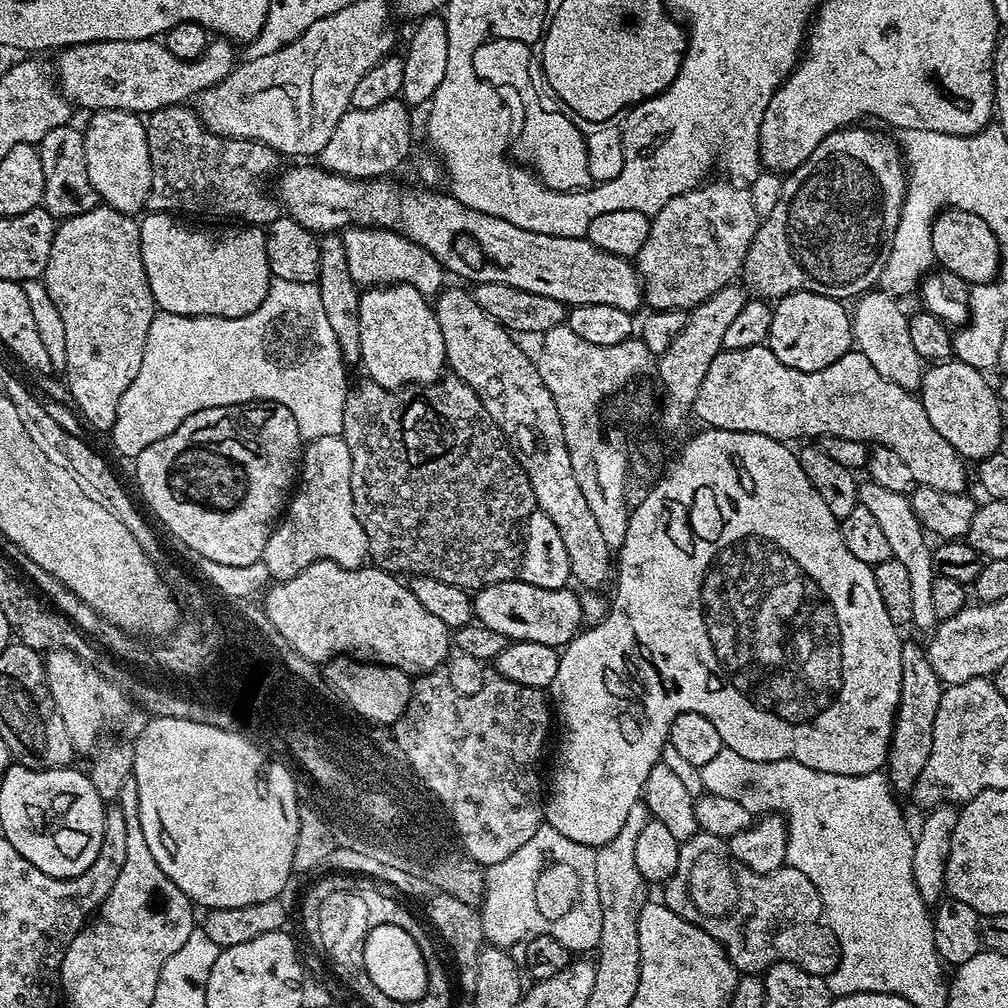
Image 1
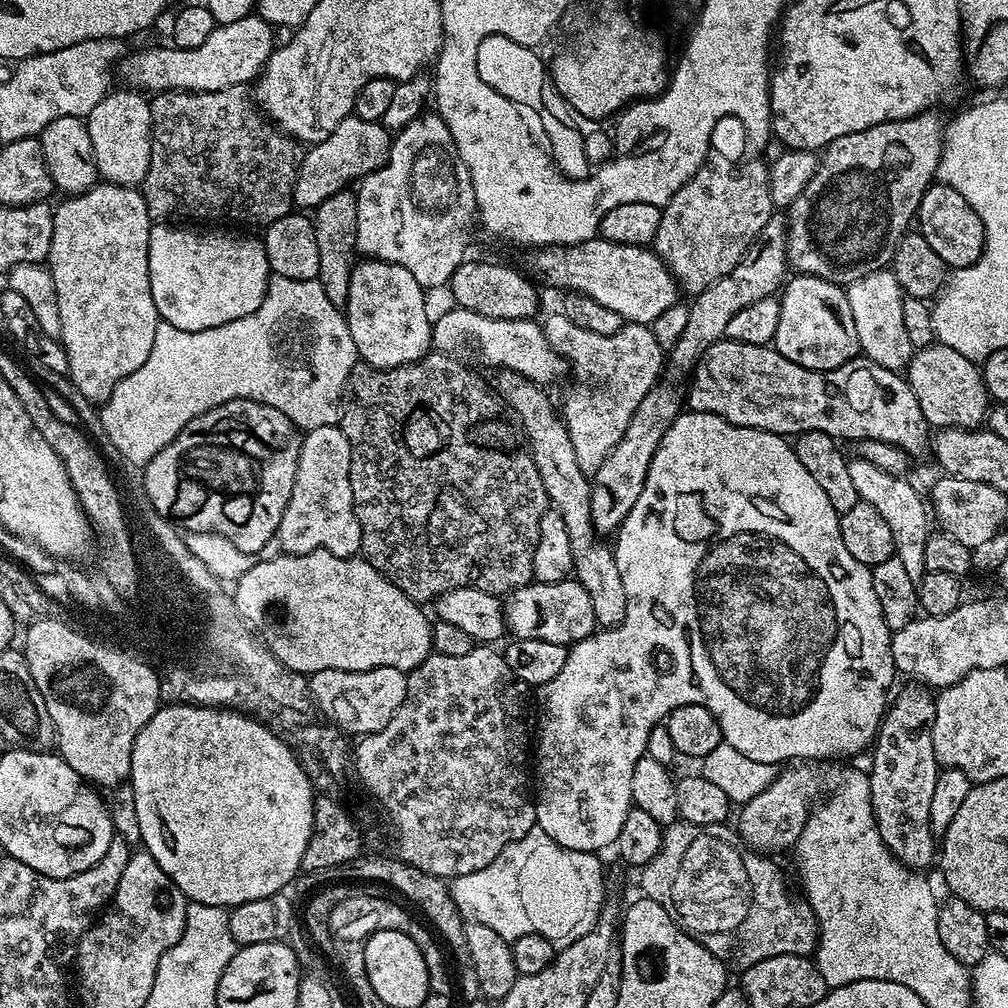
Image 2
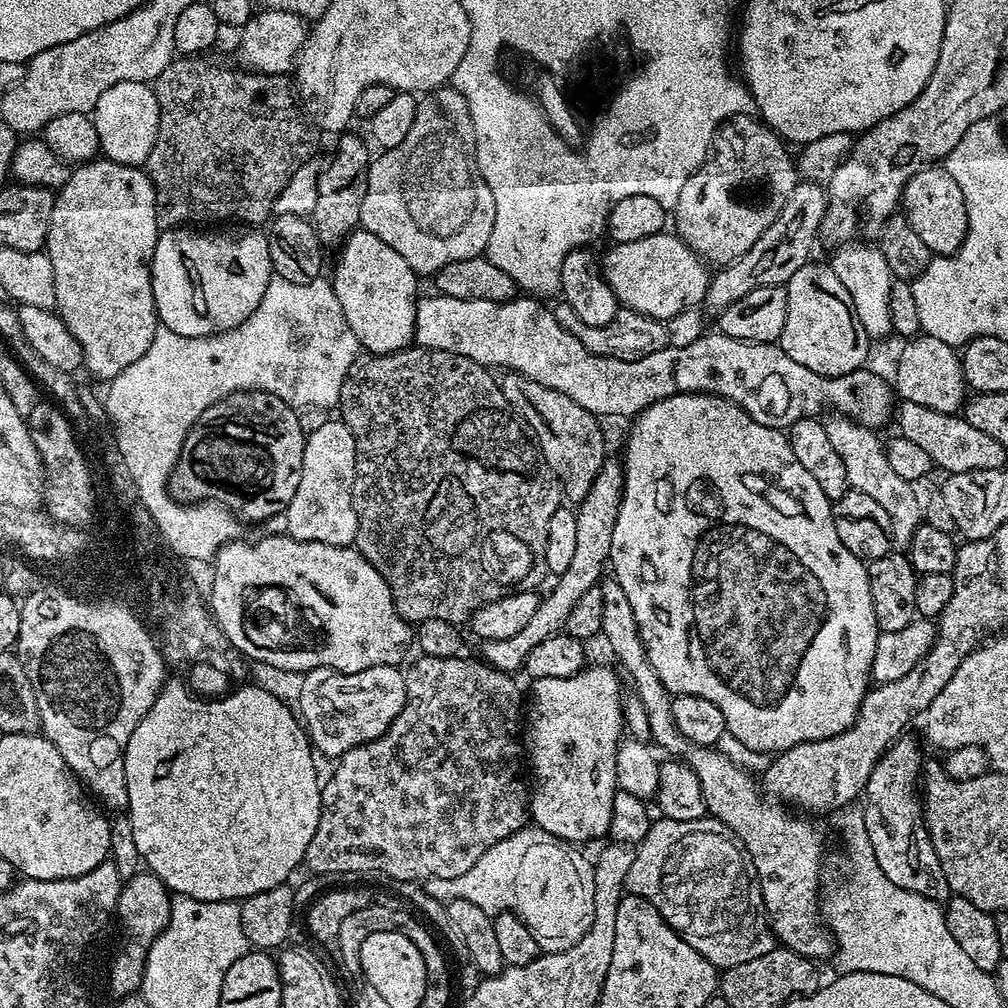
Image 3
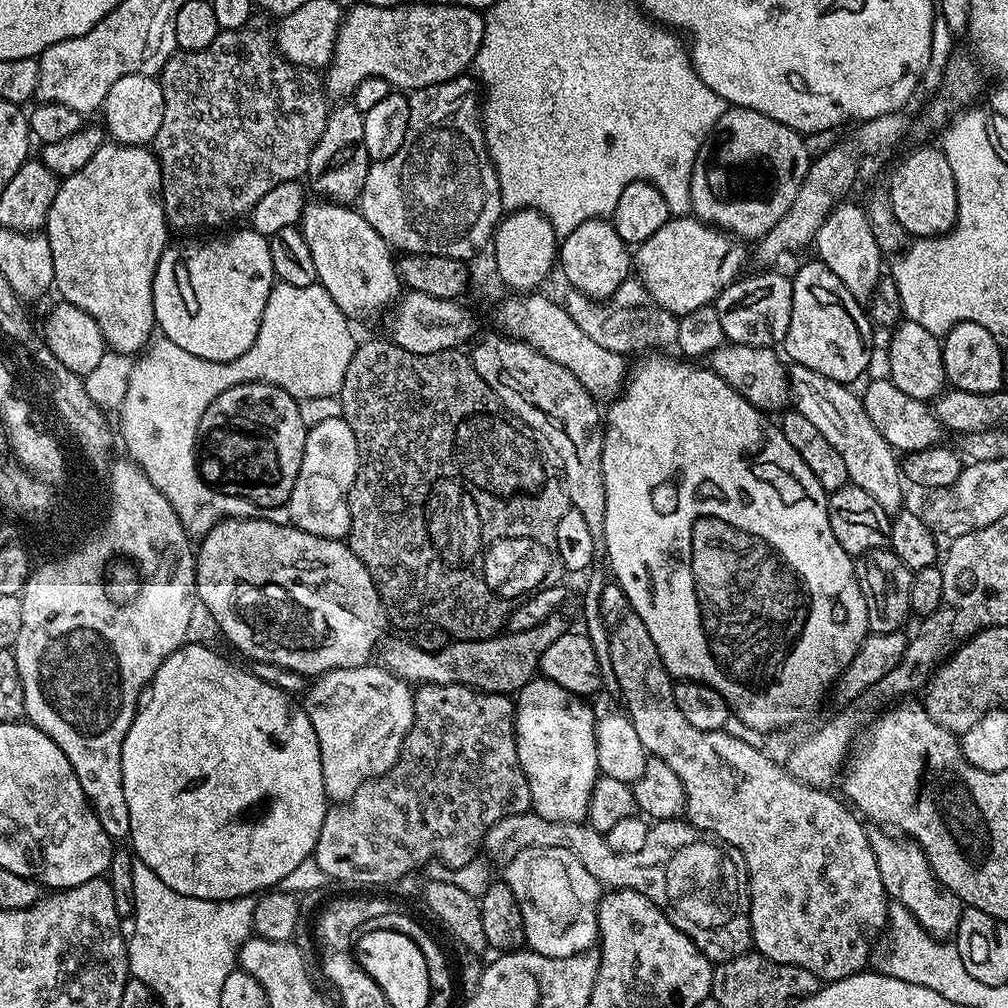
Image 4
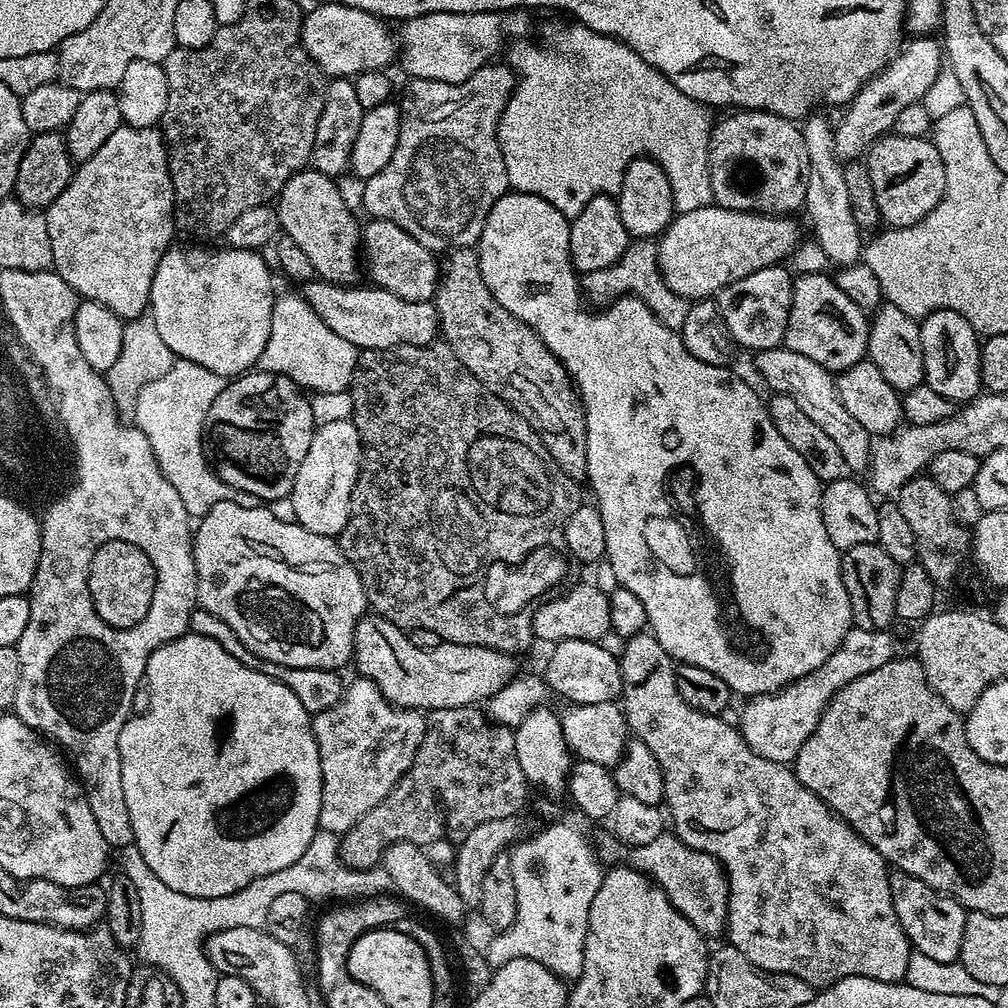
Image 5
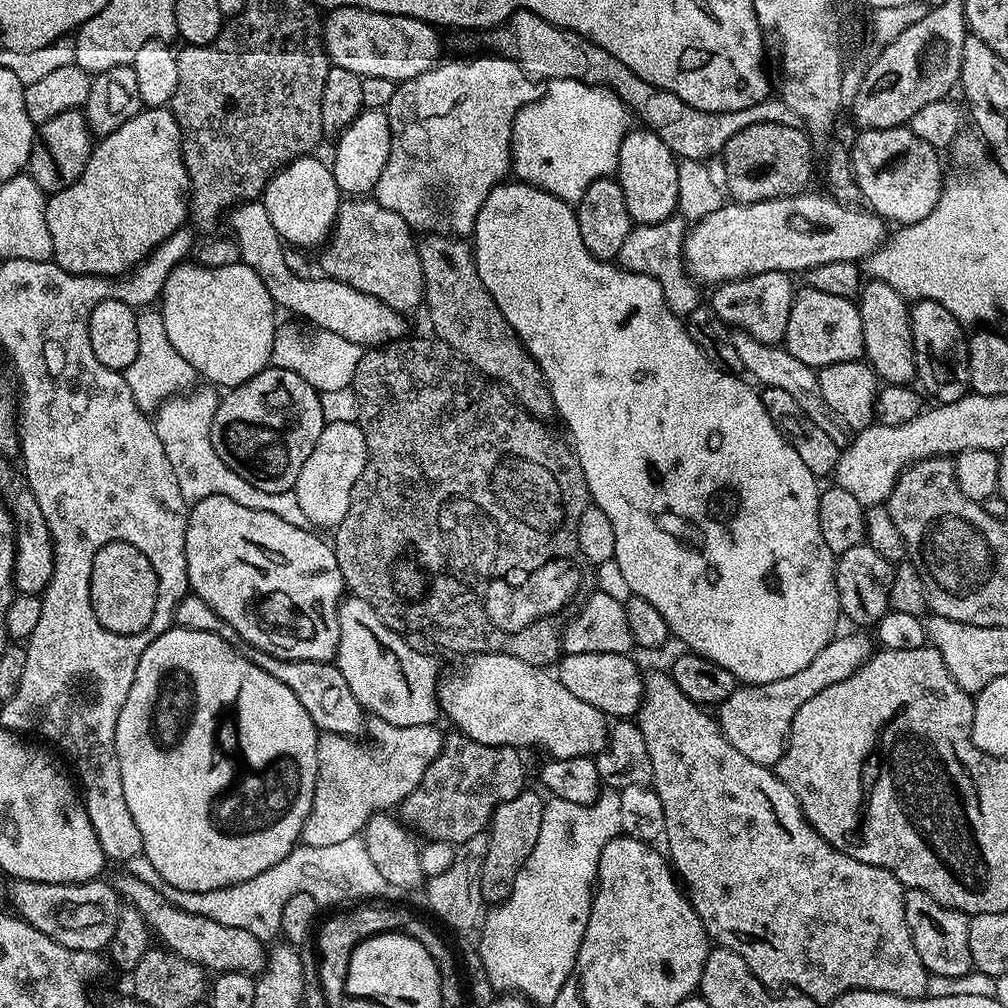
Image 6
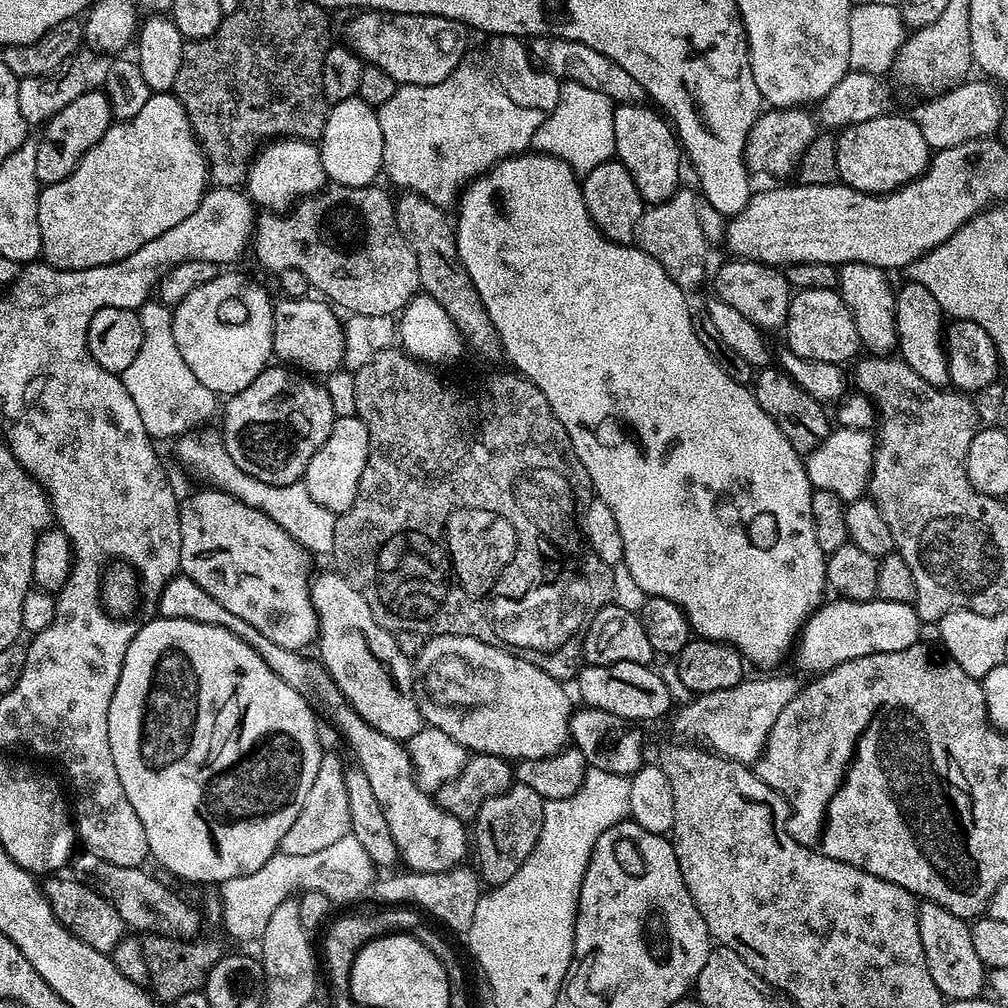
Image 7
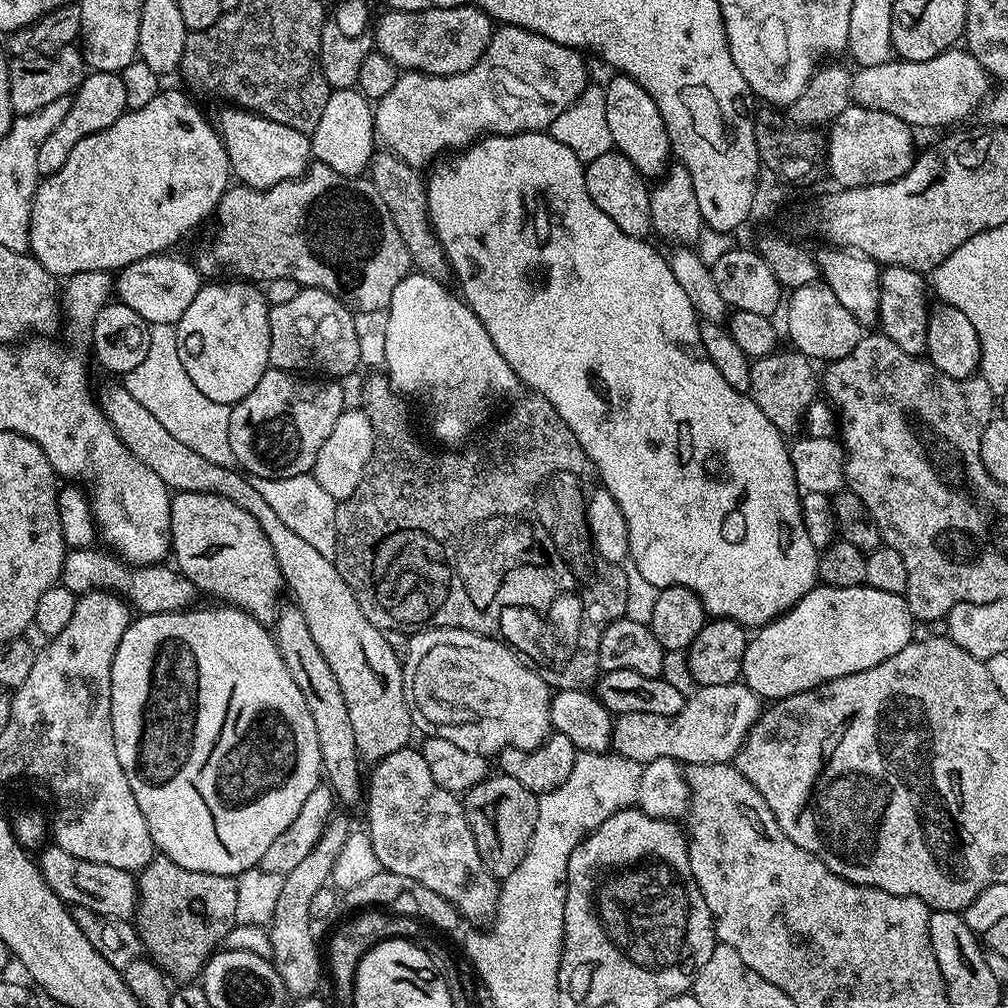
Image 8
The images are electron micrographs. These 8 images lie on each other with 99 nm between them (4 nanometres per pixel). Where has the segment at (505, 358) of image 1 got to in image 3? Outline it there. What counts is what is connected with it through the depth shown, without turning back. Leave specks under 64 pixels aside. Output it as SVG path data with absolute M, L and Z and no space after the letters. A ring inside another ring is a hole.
M615 578L601 579L598 587L602 594L600 630L603 639L608 639L609 650L620 659L621 666L628 671L636 687L636 696L648 719L651 743L657 749L665 748L669 757L682 758L694 770L694 774L698 774L698 782L702 782L702 798L706 798L708 807L707 815L713 816L720 823L717 825L727 829L750 854L756 876L760 880L764 910L768 913L768 922L777 941L791 952L802 954L813 962L821 962L827 956L829 959L834 952L834 941L828 925L822 922L824 836L819 826L812 821L815 819L797 814L791 807L765 795L757 777L747 768L740 768L730 762L730 758L726 758L719 747L703 748L691 744L684 737L674 722L672 696L666 686L662 686L662 678L658 678L646 654L634 610L630 607L630 598L626 598L626 590L622 590Z

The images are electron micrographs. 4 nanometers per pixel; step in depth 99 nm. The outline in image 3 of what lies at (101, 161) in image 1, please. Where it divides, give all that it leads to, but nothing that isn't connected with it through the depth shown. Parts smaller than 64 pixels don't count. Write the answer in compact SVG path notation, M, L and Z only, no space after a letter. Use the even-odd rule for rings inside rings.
M118 82L102 93L102 98L90 113L94 130L98 130L100 152L119 164L147 165L150 150L154 150L154 138L158 134L160 107L153 85L142 82Z

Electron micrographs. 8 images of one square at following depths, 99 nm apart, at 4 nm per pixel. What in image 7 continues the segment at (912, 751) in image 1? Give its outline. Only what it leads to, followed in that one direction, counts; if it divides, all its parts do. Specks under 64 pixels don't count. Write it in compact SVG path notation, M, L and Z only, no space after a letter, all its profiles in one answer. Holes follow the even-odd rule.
M927 902L917 907L916 913L918 934L922 938L926 966L930 966L930 978L934 978L934 986L938 986L938 990L949 1001L977 999L986 988L986 969L982 958L978 958L974 950L969 921L950 914L950 910L942 910L942 906Z

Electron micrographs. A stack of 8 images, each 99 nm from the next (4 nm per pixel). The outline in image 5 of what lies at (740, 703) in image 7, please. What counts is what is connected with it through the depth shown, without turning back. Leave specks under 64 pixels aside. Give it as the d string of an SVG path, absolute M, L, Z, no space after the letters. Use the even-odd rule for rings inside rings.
M855 626L846 634L838 650L822 664L818 670L795 680L794 683L779 688L765 696L754 696L747 701L744 713L738 719L738 727L744 740L754 750L754 754L762 754L762 758L770 758L770 762L791 765L796 759L798 750L814 734L818 722L822 718L824 708L850 682L870 674L870 670L878 670L878 666L886 666L894 658L892 652L896 644L892 641L891 631L871 632Z

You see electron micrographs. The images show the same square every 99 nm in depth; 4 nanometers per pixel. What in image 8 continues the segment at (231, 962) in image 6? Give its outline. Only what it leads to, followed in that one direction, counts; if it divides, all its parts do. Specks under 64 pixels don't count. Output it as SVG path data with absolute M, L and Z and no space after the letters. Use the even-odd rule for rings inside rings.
M48 847L38 856L40 873L50 890L54 890L60 900L69 906L89 908L94 910L94 914L113 916L119 920L131 921L135 917L138 880L133 873L118 870L118 866L102 866L102 862L86 862L82 858L66 854L66 850L61 848Z

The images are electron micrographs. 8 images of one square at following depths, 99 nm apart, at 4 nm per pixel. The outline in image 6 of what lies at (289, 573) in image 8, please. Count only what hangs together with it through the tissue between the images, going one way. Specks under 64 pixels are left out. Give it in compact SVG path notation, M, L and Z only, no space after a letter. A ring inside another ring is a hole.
M349 595L340 606L340 637L334 663L342 670L342 678L354 690L360 707L365 713L377 720L390 722L390 726L422 726L436 724L440 715L440 701L436 699L436 685L442 675L442 669L436 665L437 657L418 654L407 645L405 637L394 631L371 606L360 596Z

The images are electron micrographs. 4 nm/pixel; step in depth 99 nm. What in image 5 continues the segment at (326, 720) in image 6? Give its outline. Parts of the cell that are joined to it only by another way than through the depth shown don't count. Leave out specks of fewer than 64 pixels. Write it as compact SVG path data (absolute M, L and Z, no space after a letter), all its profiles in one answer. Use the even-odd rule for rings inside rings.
M197 610L193 612L188 627L191 632L202 638L214 638L214 642L218 642L218 646L222 646L222 650L226 650L226 654L238 658L238 662L242 662L242 666L250 666L250 670L258 670L258 674L266 674L266 678L274 678L278 682L282 682L282 686L286 686L286 690L292 691L294 698L298 698L298 702L302 702L302 706L309 714L315 714L334 706L344 694L345 681L340 681L336 677L339 675L333 669L282 666L278 662L258 658L258 654L254 654L248 649L238 638L238 634L234 634L234 630L230 630L230 626L226 626L226 622L222 622L222 618L214 618L214 614Z

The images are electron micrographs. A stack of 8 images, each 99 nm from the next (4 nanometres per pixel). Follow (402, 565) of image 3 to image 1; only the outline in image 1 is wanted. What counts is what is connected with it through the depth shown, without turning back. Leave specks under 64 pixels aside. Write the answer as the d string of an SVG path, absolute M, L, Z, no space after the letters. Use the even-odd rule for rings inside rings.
M451 374L441 375L432 384L408 384L404 388L383 388L373 380L361 379L361 384L353 383L348 389L346 410L342 414L343 438L346 446L350 446L350 494L354 498L354 514L358 522L362 522L362 530L366 530L366 542L371 563L384 572L404 574L409 577L429 576L438 578L438 582L450 582L450 586L458 586L465 590L479 590L494 582L506 582L517 579L520 571L520 550L522 547L522 529L530 514L537 511L534 498L534 486L530 486L530 478L516 461L516 456L502 434L498 422L486 414L486 406L462 382L462 378Z

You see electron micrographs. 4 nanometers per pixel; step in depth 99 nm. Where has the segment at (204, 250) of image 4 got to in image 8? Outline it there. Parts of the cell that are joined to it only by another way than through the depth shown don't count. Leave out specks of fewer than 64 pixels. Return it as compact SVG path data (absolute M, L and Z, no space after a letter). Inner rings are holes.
M208 282L198 290L198 298L194 298L194 302L190 302L186 314L182 314L182 318L174 327L178 338L178 358L182 358L182 366L186 366L186 374L190 374L190 382L194 382L194 386L198 386L198 390L202 390L202 394L206 394L206 398L231 406L242 398L246 398L246 394L250 394L250 390L254 390L254 386L258 386L258 378L262 378L262 374L270 367L268 363L268 355L270 354L269 307L263 291L252 282Z

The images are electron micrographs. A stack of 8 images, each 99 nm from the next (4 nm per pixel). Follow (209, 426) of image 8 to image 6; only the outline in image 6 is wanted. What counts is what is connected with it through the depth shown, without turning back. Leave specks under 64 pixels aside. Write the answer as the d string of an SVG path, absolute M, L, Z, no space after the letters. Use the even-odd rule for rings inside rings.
M141 311L136 321L138 322L138 354L134 357L134 362L130 362L124 377L130 386L130 394L134 394L134 402L137 406L145 414L152 414L164 401L173 399L177 394L187 393L197 383L198 377L190 362L186 362L186 358L182 358L182 354L174 350L170 338L166 338L166 326L159 311Z

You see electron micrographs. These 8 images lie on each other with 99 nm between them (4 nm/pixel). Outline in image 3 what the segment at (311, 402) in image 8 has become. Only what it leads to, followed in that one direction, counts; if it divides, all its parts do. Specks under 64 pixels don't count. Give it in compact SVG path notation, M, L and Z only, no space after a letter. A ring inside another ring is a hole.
M235 392L210 406L188 432L178 462L168 479L168 493L177 502L215 502L224 505L241 521L268 520L287 513L302 479L302 454L306 428L300 425L297 409L282 398L265 392Z

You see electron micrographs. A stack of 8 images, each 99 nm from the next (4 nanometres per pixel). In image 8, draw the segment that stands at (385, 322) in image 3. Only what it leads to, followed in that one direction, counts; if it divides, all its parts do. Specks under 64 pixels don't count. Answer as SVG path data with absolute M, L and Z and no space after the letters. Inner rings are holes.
M224 106L214 127L228 155L230 172L246 188L269 188L287 180L296 180L308 168L312 157L310 136L278 122L271 116L261 116L255 110L243 112L240 106Z

